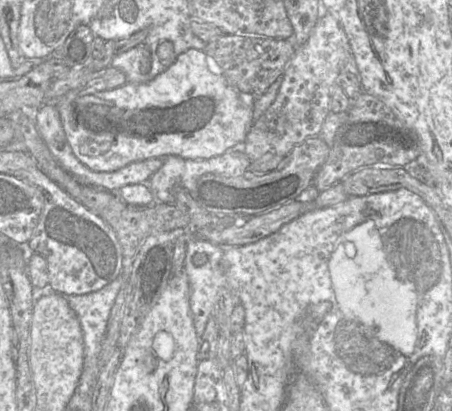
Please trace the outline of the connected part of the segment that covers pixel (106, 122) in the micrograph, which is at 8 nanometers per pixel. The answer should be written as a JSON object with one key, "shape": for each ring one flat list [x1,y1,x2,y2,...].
{"shape":[[188,49,166,71,149,82,125,83,112,90,97,92,75,89,53,103,76,158,93,171,112,172,152,158,178,156,200,160,239,149,254,123,254,102,252,96,242,94,228,85,216,62,204,51]]}

